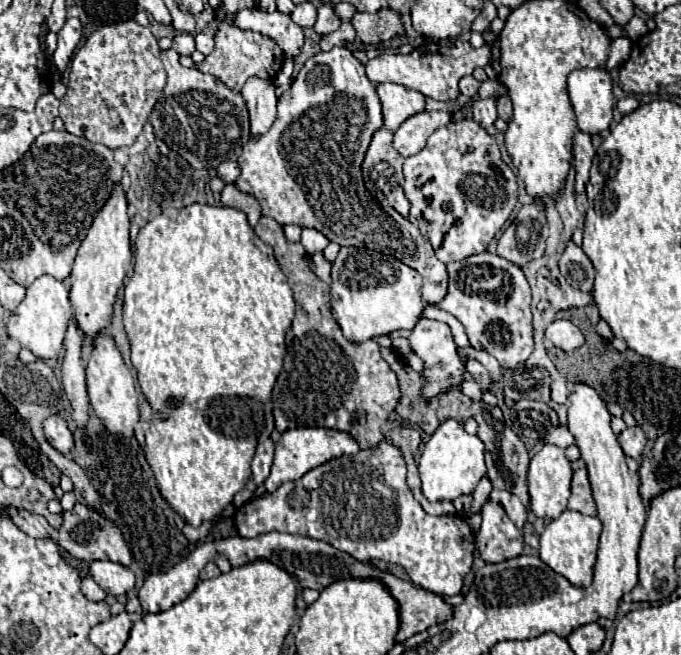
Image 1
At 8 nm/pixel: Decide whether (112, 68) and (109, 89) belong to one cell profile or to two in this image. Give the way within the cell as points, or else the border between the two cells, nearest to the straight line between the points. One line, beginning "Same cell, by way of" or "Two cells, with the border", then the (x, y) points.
Same cell, by way of (110, 79)

